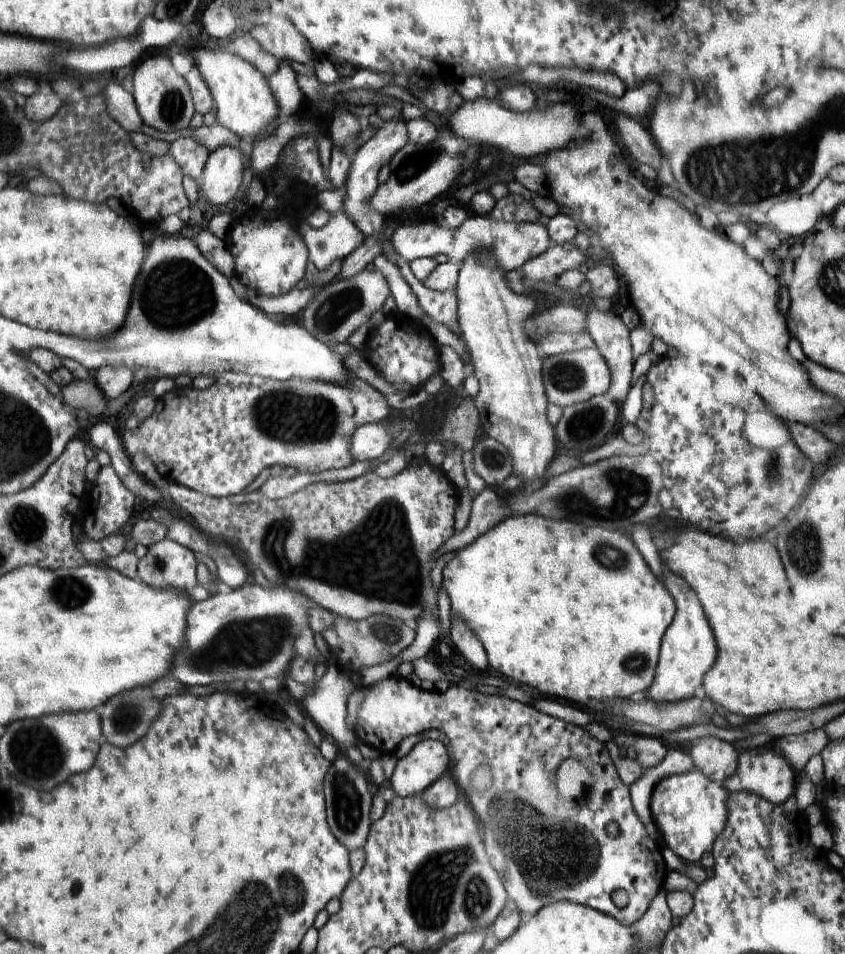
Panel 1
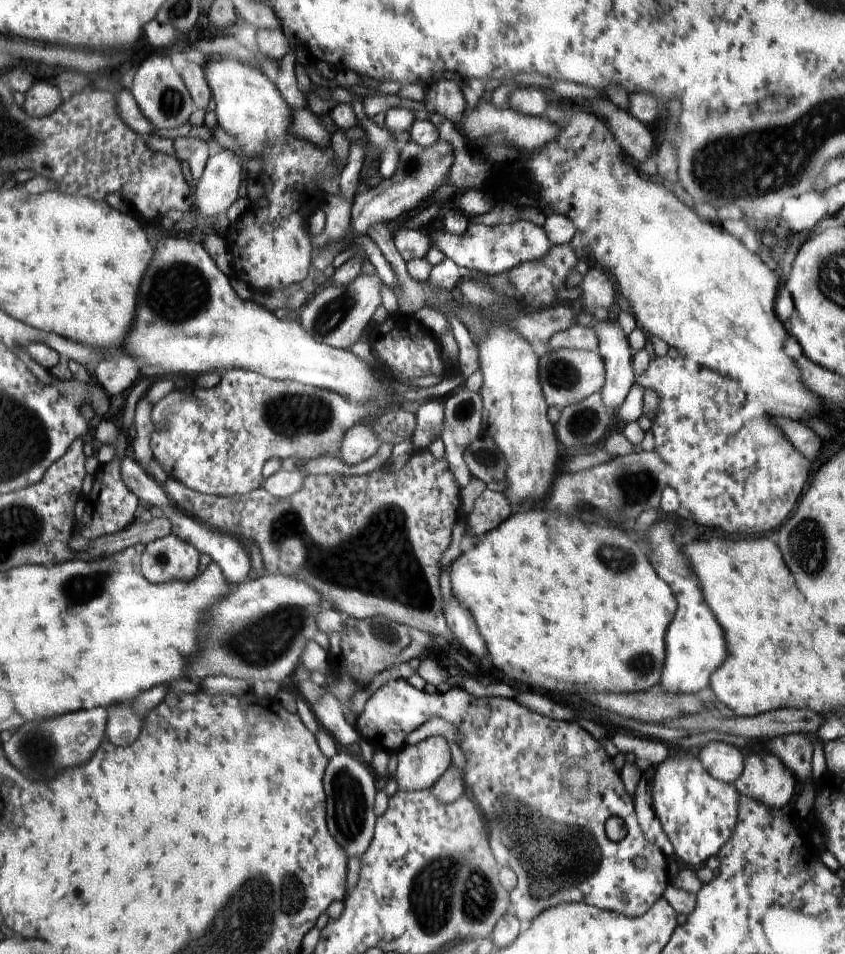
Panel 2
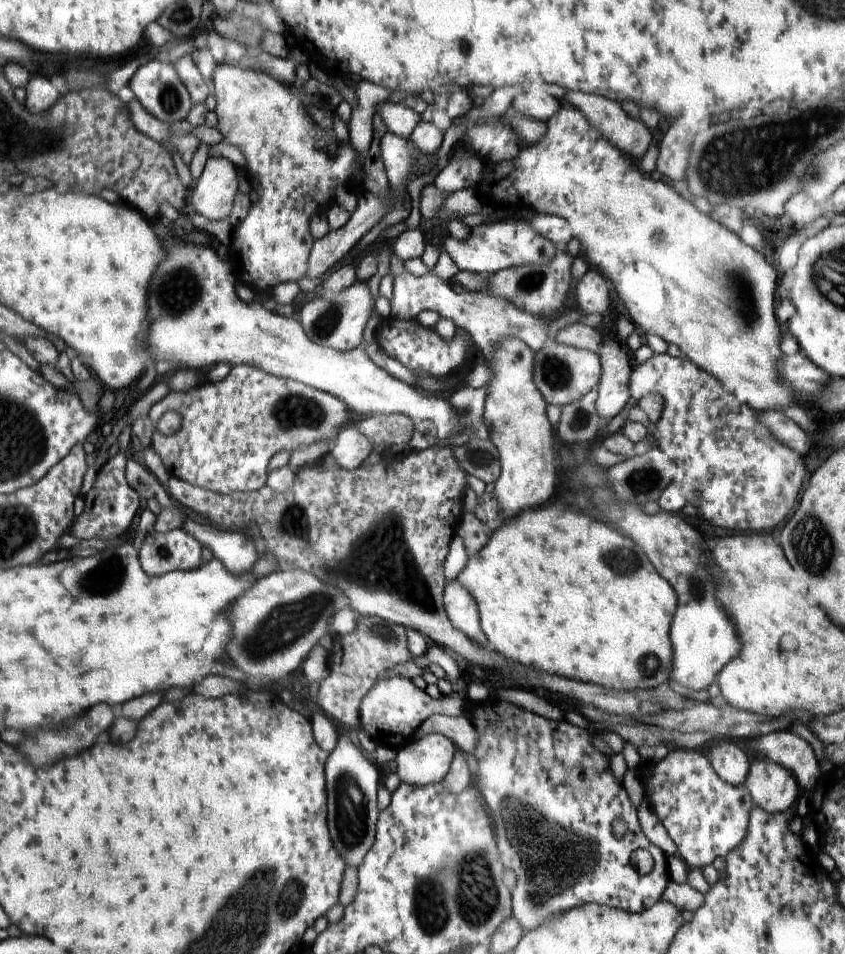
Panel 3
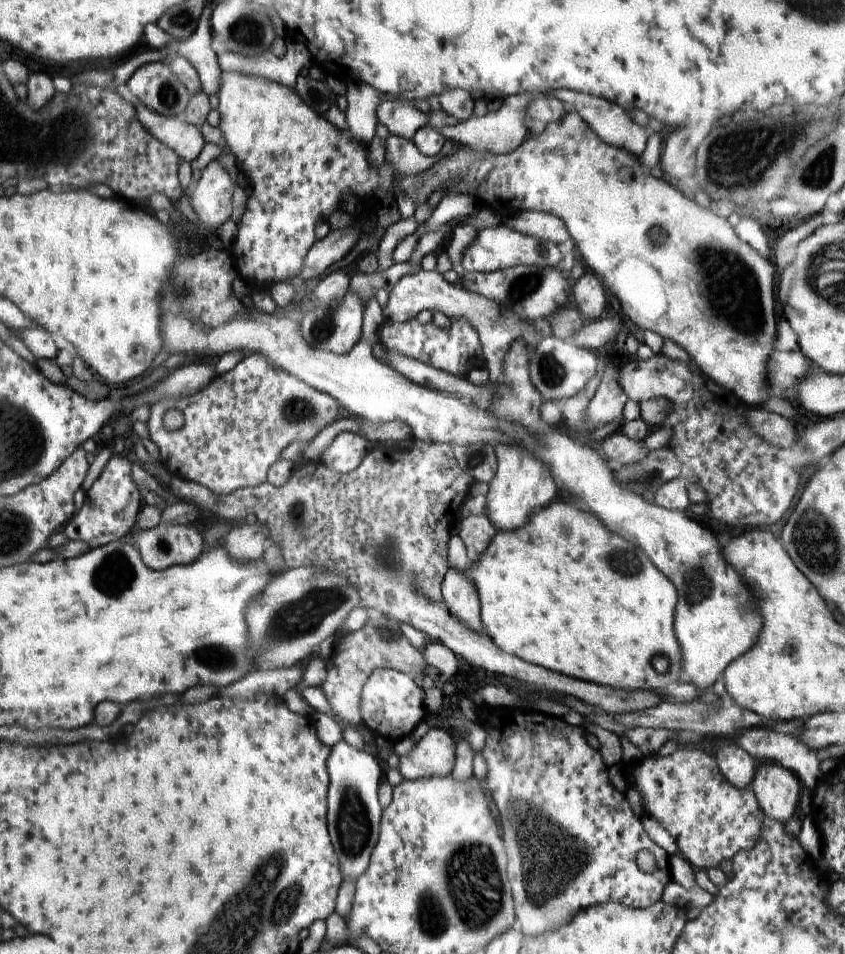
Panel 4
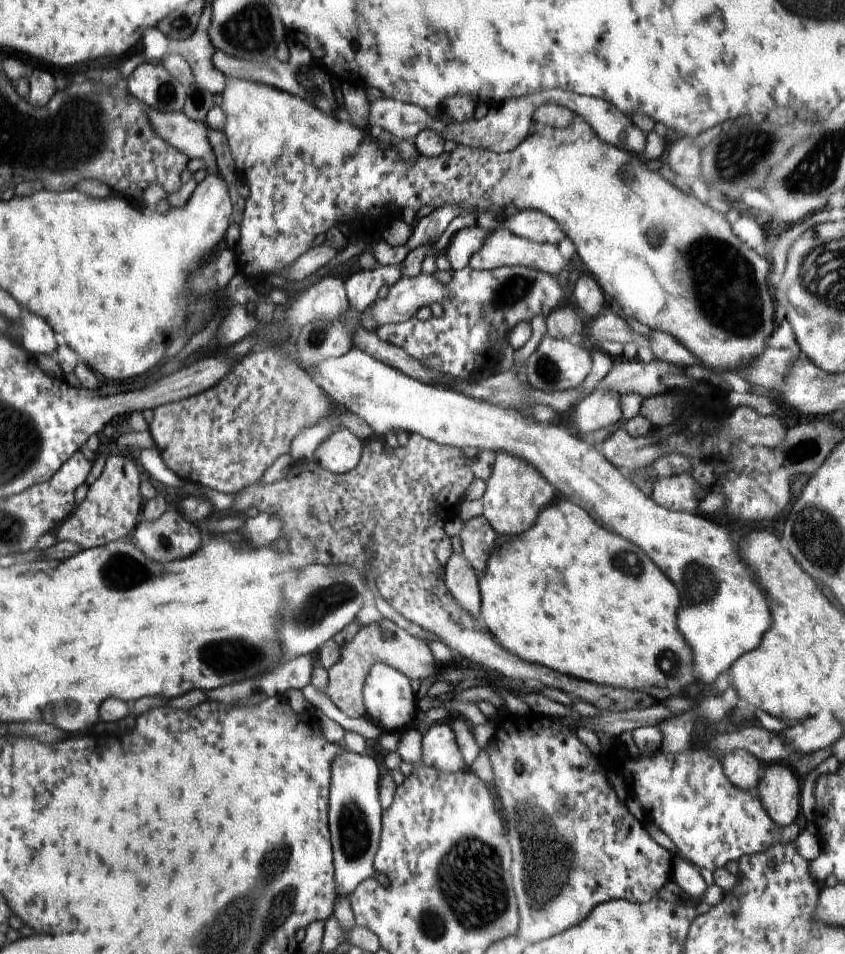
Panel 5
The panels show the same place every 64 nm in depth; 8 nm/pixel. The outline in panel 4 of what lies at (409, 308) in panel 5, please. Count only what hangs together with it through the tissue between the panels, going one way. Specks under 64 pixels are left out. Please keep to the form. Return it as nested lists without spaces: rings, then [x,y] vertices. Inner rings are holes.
[[[419,271],[414,275],[405,275],[398,280],[392,291],[390,298],[384,308],[382,316],[384,323],[404,323],[412,318],[417,318],[423,310],[442,312],[448,319],[468,318],[474,330],[478,330],[480,336],[480,346],[484,352],[486,368],[490,372],[487,382],[500,382],[502,372],[504,372],[504,356],[513,341],[524,338],[525,345],[536,344],[536,330],[533,322],[518,318],[514,312],[504,312],[496,306],[496,302],[482,298],[479,294],[470,294],[462,290],[457,285],[451,285],[437,271]]]

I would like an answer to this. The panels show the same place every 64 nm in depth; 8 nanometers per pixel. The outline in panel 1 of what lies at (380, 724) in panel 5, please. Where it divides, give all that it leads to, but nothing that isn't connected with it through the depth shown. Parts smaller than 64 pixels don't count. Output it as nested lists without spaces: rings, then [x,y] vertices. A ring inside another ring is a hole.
[[[391,674],[382,680],[375,681],[371,685],[362,688],[364,690],[367,689],[367,691],[360,703],[356,716],[356,724],[354,724],[354,728],[352,728],[352,730],[354,730],[353,734],[356,738],[356,742],[364,742],[364,744],[375,748],[380,755],[383,755],[390,753],[394,754],[398,744],[400,744],[404,738],[408,738],[408,736],[412,736],[412,734],[424,733],[426,730],[432,730],[432,728],[434,728],[434,730],[440,730],[440,732],[448,738],[448,744],[450,744],[450,746],[446,748],[449,758],[453,762],[453,765],[449,768],[449,772],[453,774],[461,794],[465,795],[465,799],[473,810],[474,815],[478,818],[480,830],[483,832],[482,840],[484,848],[486,848],[486,854],[488,854],[492,866],[496,868],[496,872],[498,872],[498,874],[502,876],[502,880],[504,880],[503,885],[507,894],[506,907],[517,910],[523,917],[523,920],[536,914],[543,906],[558,901],[570,901],[593,908],[594,910],[603,912],[617,919],[621,925],[625,927],[629,927],[642,918],[642,915],[648,910],[651,900],[662,890],[664,876],[666,876],[666,872],[669,871],[669,868],[662,856],[662,851],[655,846],[654,838],[651,838],[648,833],[646,833],[644,825],[642,825],[640,819],[638,819],[638,815],[636,815],[636,811],[632,808],[629,788],[619,777],[618,771],[614,766],[613,760],[610,758],[605,743],[601,743],[595,739],[584,727],[558,720],[549,714],[544,714],[536,710],[528,704],[522,704],[505,696],[480,693],[460,683],[450,684],[446,691],[435,689],[424,691],[421,687],[413,685],[408,678],[400,677],[397,674]],[[567,758],[579,759],[579,761],[593,774],[593,787],[590,790],[590,795],[585,805],[576,804],[576,806],[568,806],[568,804],[558,796],[558,792],[556,792],[554,774],[556,774],[556,770],[560,764]],[[481,764],[490,765],[493,777],[492,784],[484,792],[478,794],[470,788],[470,775]],[[610,822],[614,822],[614,824],[618,826],[618,834],[616,834],[616,836],[612,836],[606,832],[606,825],[610,824]],[[614,892],[626,892],[626,904],[624,904],[622,908],[614,904],[614,900],[612,900],[612,894],[614,894]]]

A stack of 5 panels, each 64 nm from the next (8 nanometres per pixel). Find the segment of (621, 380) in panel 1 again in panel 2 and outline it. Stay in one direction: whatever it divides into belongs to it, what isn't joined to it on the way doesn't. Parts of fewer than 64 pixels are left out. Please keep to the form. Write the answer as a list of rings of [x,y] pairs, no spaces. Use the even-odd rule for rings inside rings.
[[[586,310],[576,316],[576,325],[582,325],[592,328],[592,332],[598,336],[598,354],[603,360],[605,368],[604,386],[601,390],[602,404],[606,406],[606,410],[612,410],[615,413],[626,400],[626,396],[630,392],[634,384],[634,372],[632,370],[633,351],[628,344],[628,337],[622,330],[618,322],[610,322],[605,320],[596,320],[590,311]]]

